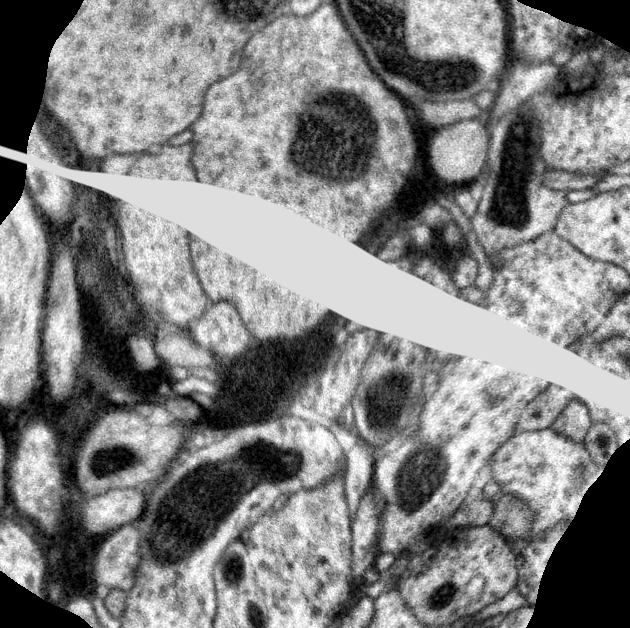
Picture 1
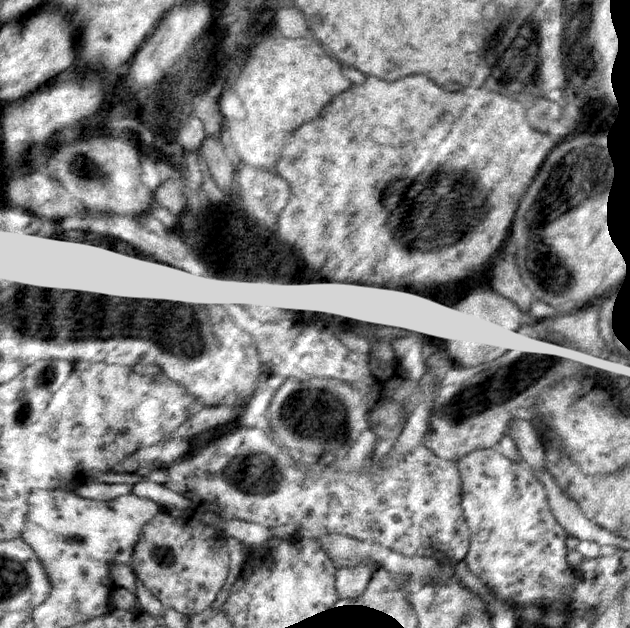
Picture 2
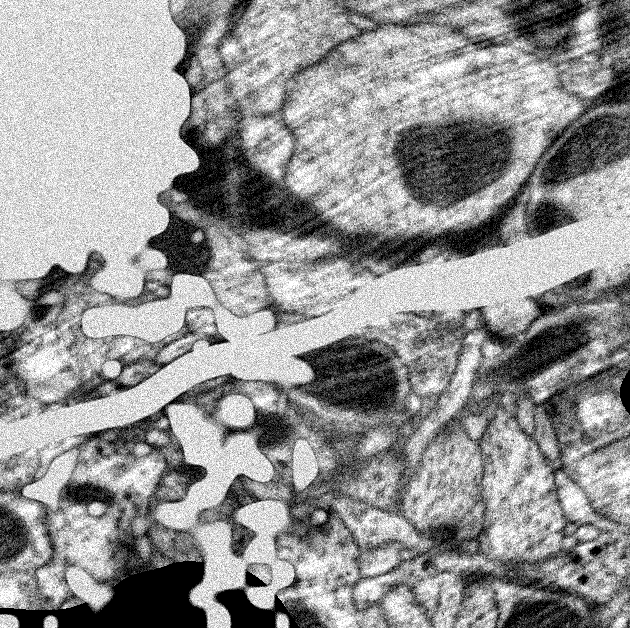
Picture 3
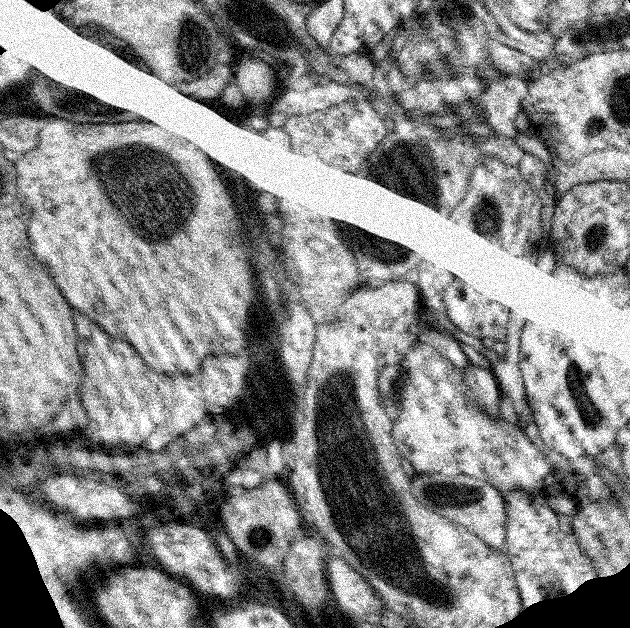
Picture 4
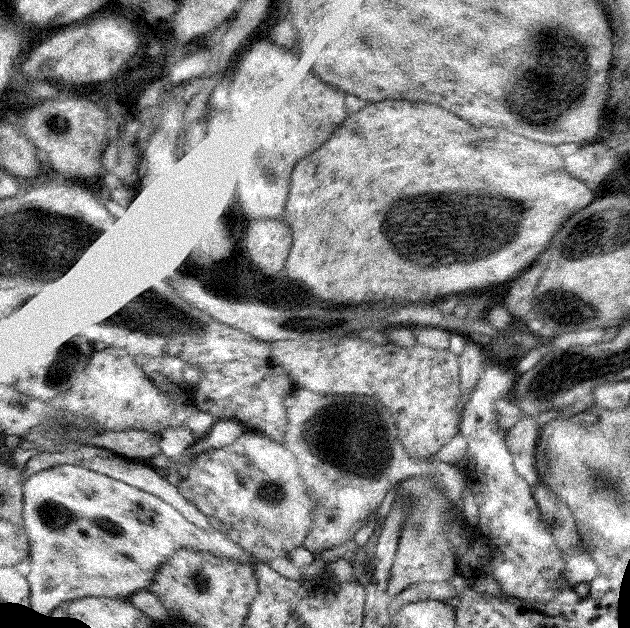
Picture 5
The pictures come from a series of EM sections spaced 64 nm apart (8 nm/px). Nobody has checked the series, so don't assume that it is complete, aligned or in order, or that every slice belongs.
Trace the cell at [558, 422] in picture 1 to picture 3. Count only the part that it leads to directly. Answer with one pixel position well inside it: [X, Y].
[385, 559]

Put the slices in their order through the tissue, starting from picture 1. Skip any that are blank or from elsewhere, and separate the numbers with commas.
1, 2, 3, 4, 5

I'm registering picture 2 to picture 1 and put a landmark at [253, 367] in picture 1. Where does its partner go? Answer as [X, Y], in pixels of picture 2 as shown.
[256, 243]

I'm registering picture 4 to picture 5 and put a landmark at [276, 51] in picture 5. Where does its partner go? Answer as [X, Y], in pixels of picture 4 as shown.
[89, 421]

